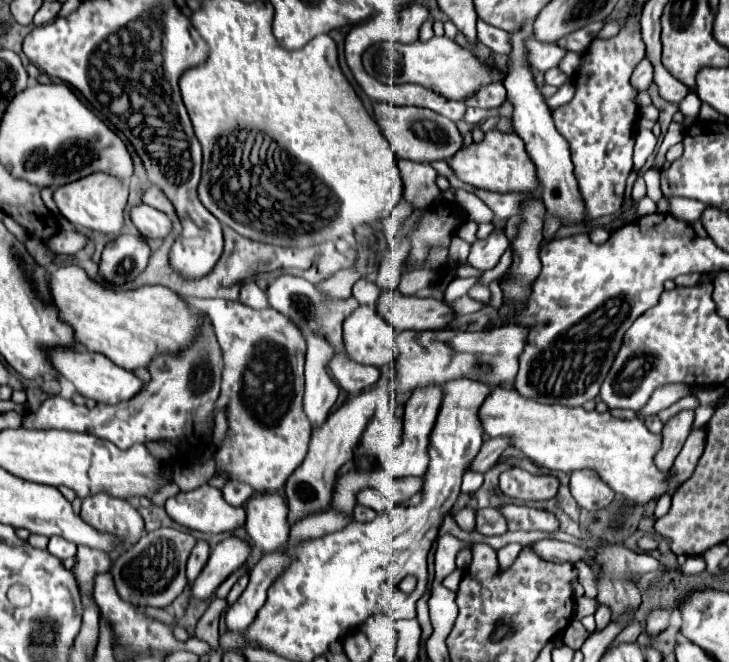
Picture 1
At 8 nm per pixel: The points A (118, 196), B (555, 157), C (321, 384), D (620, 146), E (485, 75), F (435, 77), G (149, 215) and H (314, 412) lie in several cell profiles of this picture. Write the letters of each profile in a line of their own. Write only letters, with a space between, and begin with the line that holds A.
A
B
C H
D
E F
G

